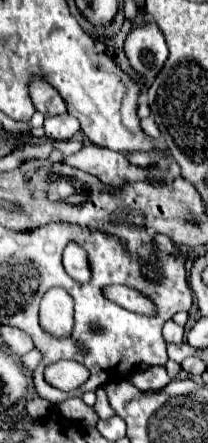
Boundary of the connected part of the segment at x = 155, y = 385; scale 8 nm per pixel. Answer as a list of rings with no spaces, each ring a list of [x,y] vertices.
[[[149,366],[147,370],[137,370],[133,376],[129,376],[129,382],[133,382],[143,392],[157,392],[170,381],[164,366]]]

